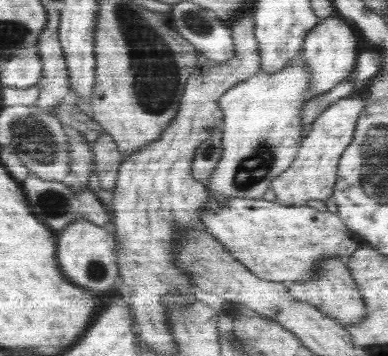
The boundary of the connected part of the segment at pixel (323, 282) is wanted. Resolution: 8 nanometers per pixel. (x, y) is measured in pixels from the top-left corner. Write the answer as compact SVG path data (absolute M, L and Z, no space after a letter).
M330 256L327 260L321 261L315 273L317 273L317 276L313 280L287 283L290 292L298 301L311 303L322 313L334 318L344 326L356 325L361 322L362 318L367 317L362 294L353 277L349 274L349 269L344 260L341 260L338 256Z

